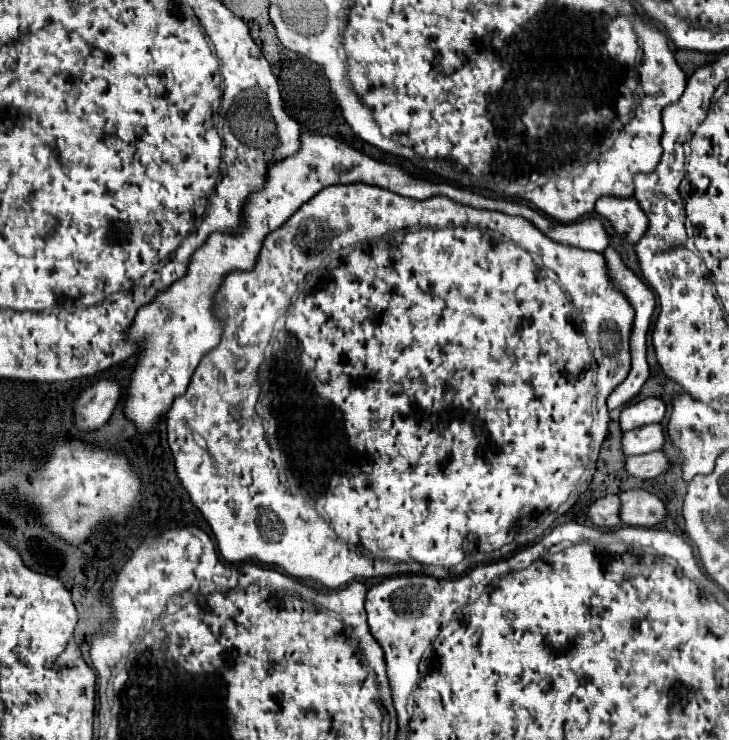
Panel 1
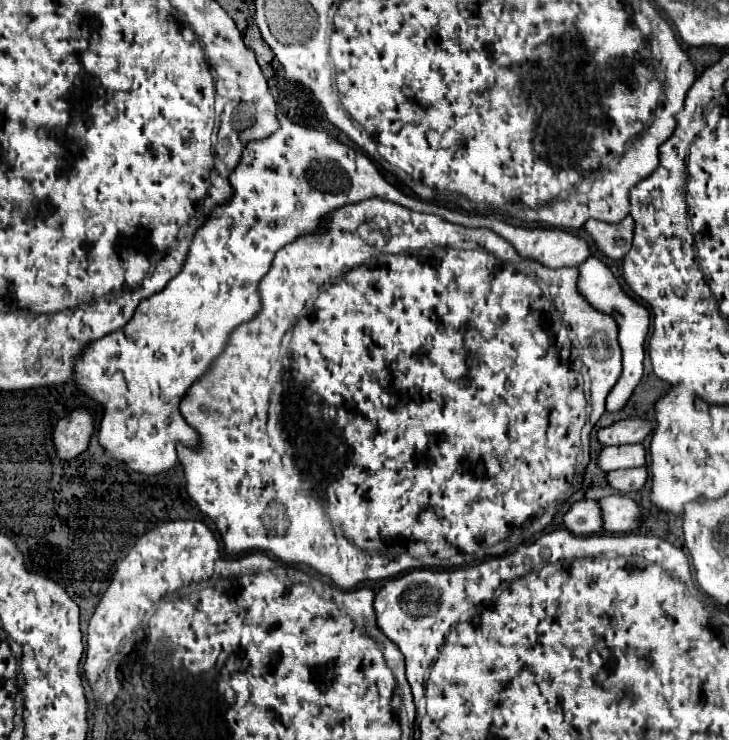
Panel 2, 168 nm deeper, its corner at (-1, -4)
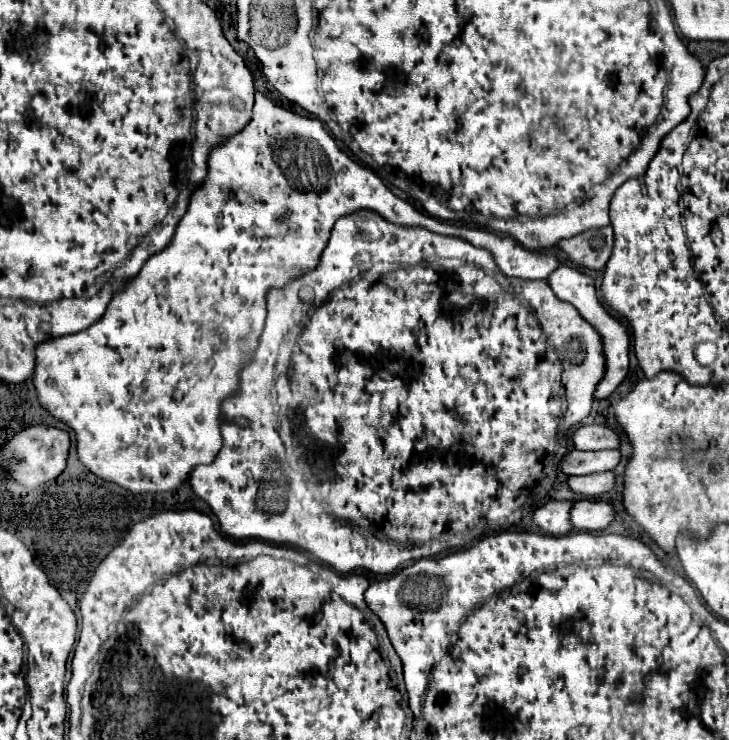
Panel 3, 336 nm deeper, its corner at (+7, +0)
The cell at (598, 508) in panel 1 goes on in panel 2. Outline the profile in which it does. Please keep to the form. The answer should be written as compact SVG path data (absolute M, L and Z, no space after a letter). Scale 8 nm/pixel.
M582 500L576 502L566 514L564 524L574 534L600 534L604 528L602 524L600 504L596 500Z

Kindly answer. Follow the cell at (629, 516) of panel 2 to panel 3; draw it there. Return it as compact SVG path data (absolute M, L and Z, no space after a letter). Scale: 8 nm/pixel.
M578 500L570 510L570 522L574 530L604 530L614 520L614 508L608 502Z

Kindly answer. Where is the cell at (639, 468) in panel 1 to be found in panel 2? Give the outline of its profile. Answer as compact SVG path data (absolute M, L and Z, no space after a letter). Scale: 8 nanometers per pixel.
M646 466L608 472L608 482L610 482L610 486L616 488L616 490L620 490L620 492L640 490L640 488L644 486L646 478L648 478L648 470L646 470Z

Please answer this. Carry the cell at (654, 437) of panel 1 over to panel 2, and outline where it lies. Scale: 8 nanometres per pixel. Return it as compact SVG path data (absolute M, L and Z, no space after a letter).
M624 444L624 446L608 446L602 448L598 464L604 472L620 470L620 468L636 468L646 464L646 450L642 444Z

